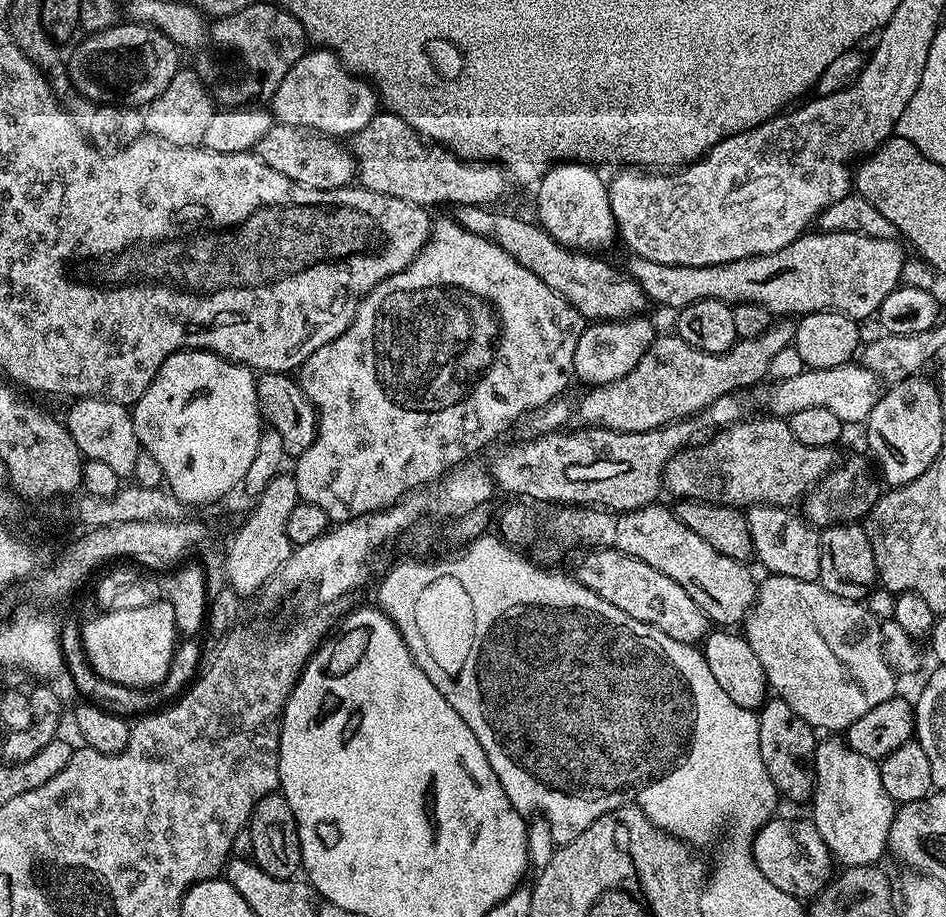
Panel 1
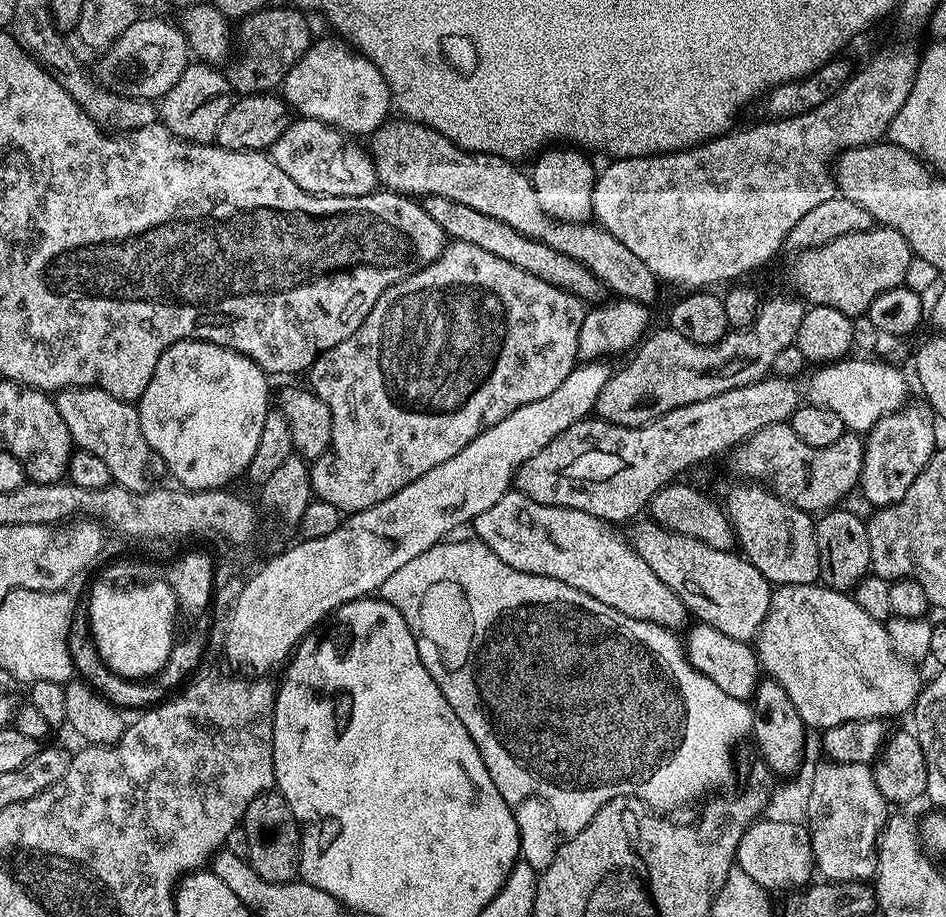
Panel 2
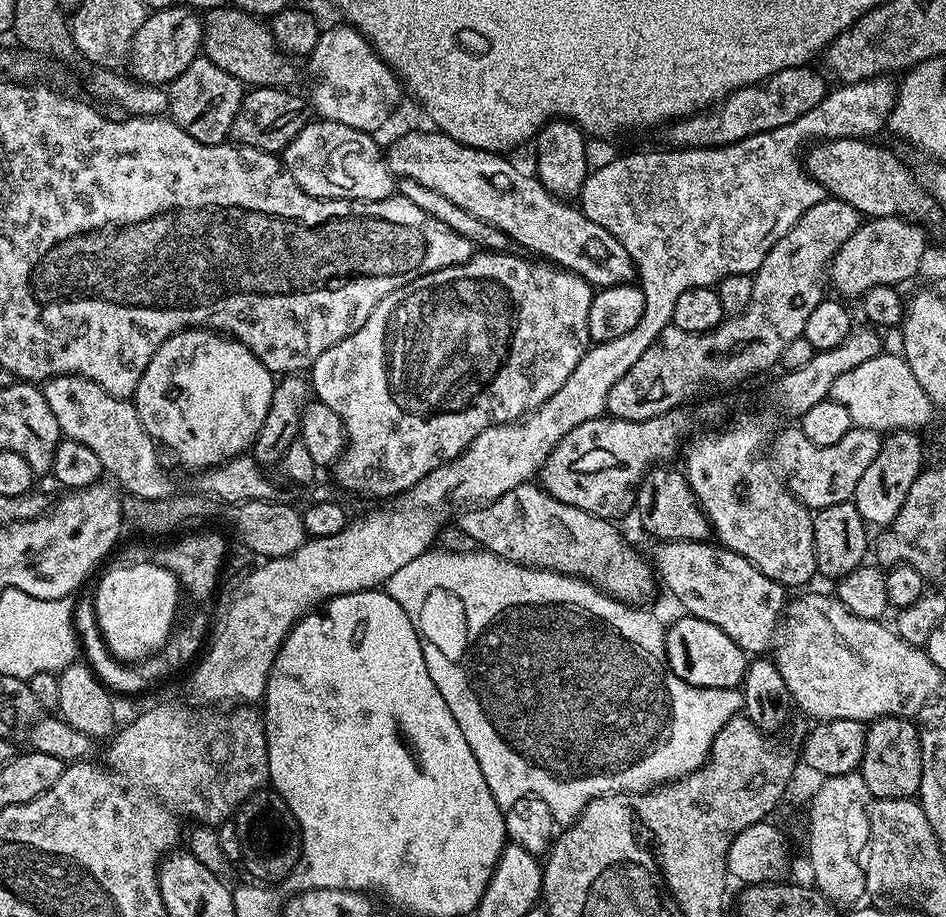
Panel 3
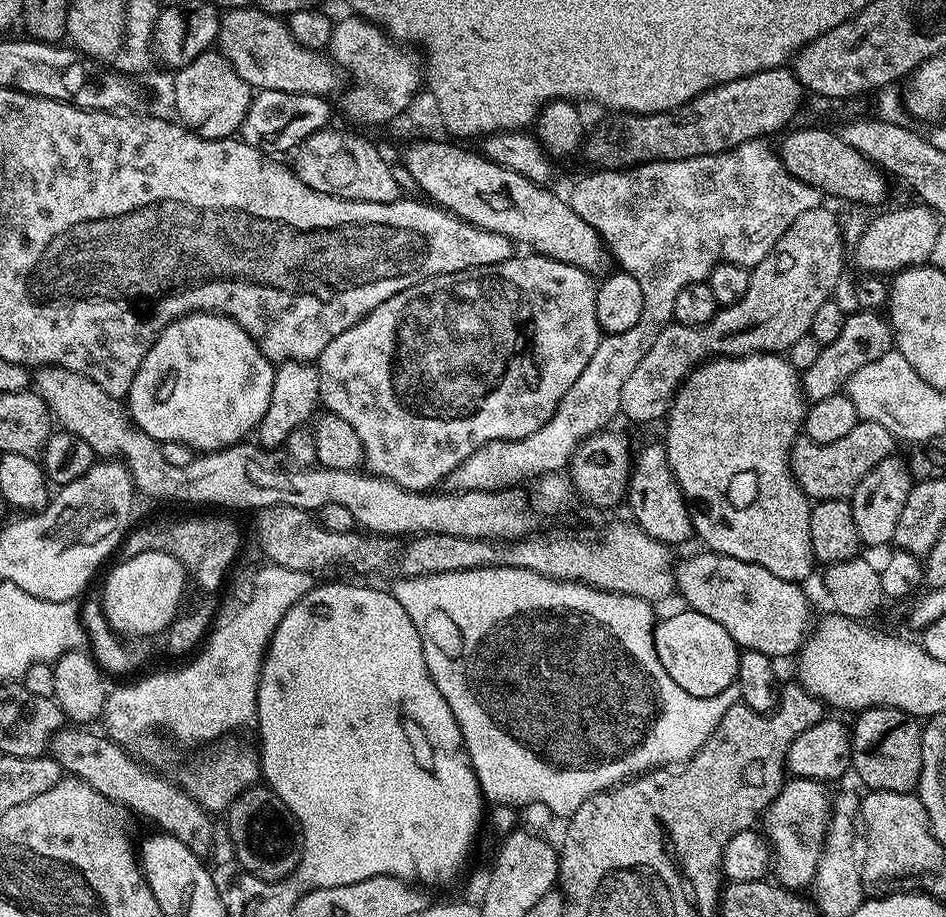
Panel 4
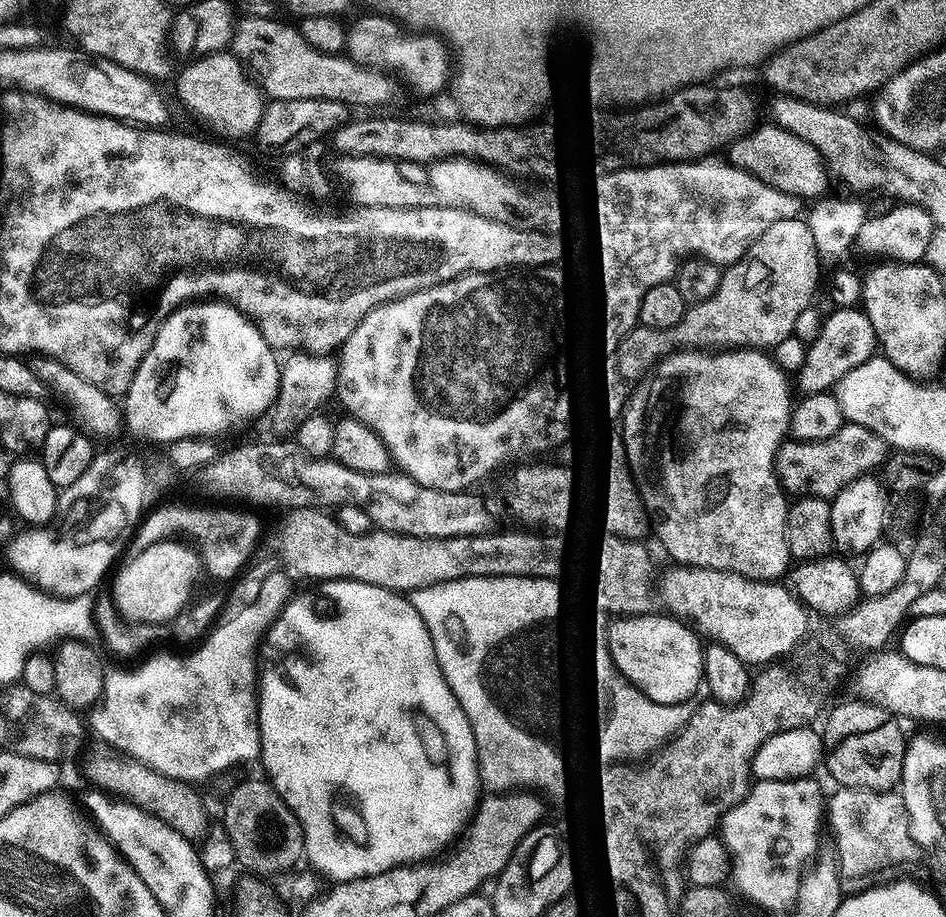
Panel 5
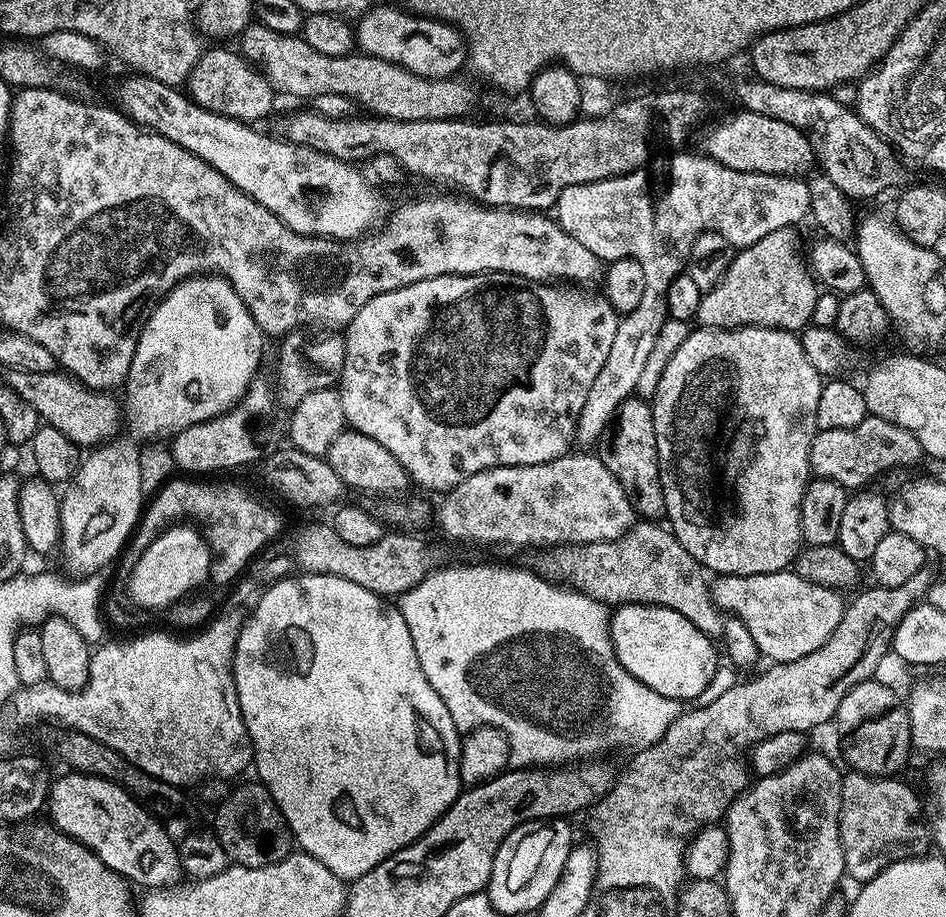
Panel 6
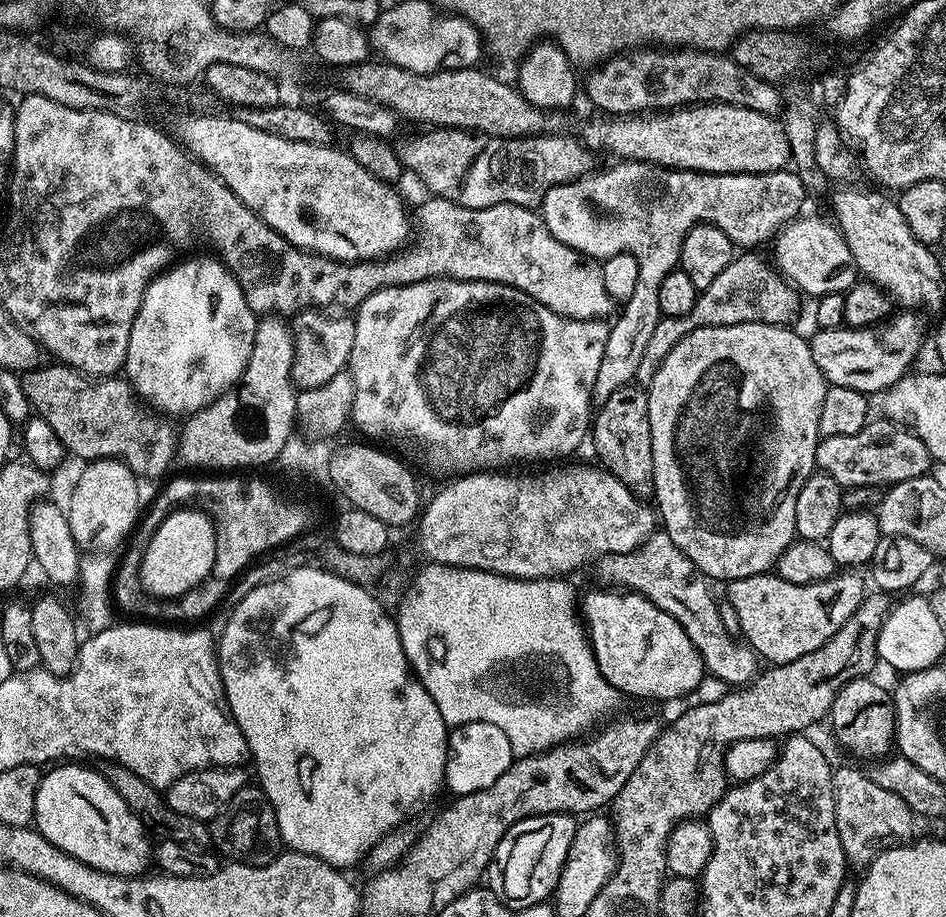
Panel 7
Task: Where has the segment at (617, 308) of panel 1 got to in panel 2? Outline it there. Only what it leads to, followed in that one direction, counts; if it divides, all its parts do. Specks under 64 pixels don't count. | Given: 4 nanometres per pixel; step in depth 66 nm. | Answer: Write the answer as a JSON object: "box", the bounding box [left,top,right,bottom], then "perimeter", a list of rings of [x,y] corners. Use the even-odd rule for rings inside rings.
{"box":[420,195,605,302],"perimeter":[[[442,195],[425,196],[420,203],[426,210],[426,214],[430,215],[430,218],[433,218],[438,226],[441,226],[447,237],[479,246],[482,250],[497,255],[498,258],[506,258],[506,262],[574,294],[579,300],[600,302],[605,299],[605,284],[593,272],[586,270],[586,266],[582,266],[582,262],[562,254],[554,246],[546,246],[546,242],[538,242],[534,238],[514,230],[514,226],[502,222],[501,219],[491,218],[490,215],[483,214],[482,211],[473,210],[470,206],[463,205],[462,202],[443,198]]]}

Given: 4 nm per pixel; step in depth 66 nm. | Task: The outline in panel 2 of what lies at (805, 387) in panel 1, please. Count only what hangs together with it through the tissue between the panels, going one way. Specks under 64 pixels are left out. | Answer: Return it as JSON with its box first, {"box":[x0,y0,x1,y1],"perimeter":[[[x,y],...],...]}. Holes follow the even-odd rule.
{"box":[806,358,908,434],"perimeter":[[[845,358],[834,364],[825,364],[806,388],[807,403],[826,406],[842,418],[845,429],[852,434],[867,434],[884,416],[904,407],[908,396],[908,384],[904,376],[892,364],[884,360],[852,360]]]}

